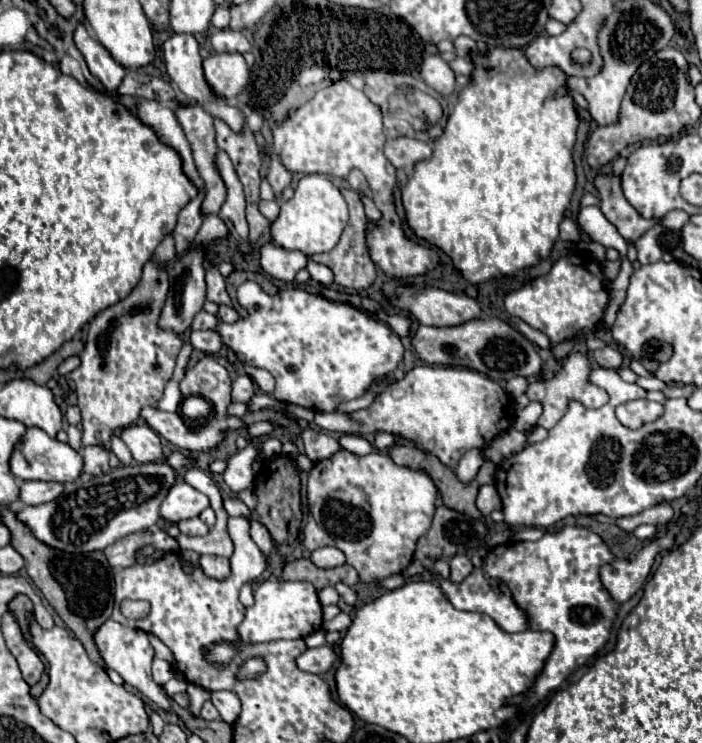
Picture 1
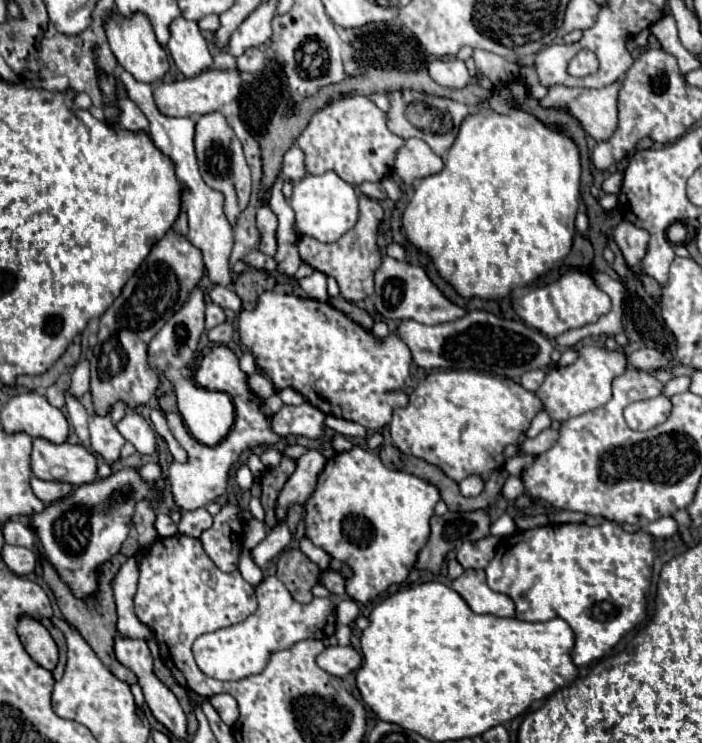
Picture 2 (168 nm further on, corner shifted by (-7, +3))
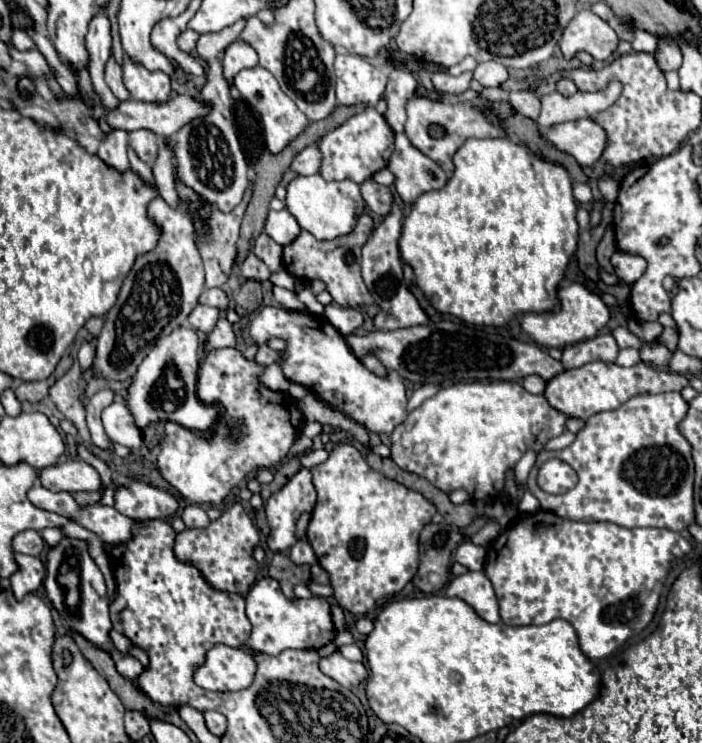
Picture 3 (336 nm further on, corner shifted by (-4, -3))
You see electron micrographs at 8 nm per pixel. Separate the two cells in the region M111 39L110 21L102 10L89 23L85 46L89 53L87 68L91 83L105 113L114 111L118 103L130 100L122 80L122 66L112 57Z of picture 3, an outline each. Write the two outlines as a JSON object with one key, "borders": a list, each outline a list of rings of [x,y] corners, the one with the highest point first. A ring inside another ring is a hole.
{"borders":[[[[105,10],[98,12],[89,23],[85,36],[85,46],[89,53],[88,70],[91,83],[99,101],[106,112],[114,111],[120,101],[113,95],[105,83],[105,67],[109,56],[112,56],[110,21]]],[[[109,56],[106,63],[105,83],[120,102],[130,100],[130,93],[122,80],[122,66],[112,56]]]]}

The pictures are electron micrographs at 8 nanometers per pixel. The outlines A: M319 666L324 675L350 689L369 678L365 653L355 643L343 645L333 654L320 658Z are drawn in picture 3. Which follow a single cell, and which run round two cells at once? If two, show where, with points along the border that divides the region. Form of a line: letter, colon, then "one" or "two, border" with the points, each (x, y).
A: two, border (336, 649), (350, 660), (364, 661)

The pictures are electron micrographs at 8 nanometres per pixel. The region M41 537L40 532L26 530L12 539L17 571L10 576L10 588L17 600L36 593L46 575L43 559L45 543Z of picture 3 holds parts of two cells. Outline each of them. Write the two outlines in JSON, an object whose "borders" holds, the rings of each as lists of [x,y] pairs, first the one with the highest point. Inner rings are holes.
{"borders":[[[[35,530],[21,531],[12,539],[14,553],[23,553],[35,557],[43,557],[45,553],[45,543],[40,532]]],[[[14,553],[17,571],[10,576],[10,588],[17,600],[22,600],[25,595],[34,594],[42,585],[46,575],[43,557]]]]}

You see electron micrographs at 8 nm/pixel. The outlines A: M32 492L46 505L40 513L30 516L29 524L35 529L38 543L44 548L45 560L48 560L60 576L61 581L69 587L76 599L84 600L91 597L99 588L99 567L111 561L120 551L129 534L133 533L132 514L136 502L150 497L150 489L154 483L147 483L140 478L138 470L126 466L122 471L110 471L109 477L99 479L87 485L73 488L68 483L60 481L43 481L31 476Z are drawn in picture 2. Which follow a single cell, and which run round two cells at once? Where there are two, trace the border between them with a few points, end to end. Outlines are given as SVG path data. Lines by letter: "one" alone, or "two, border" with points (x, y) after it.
A: two, border (73, 488), (66, 496), (46, 505)

